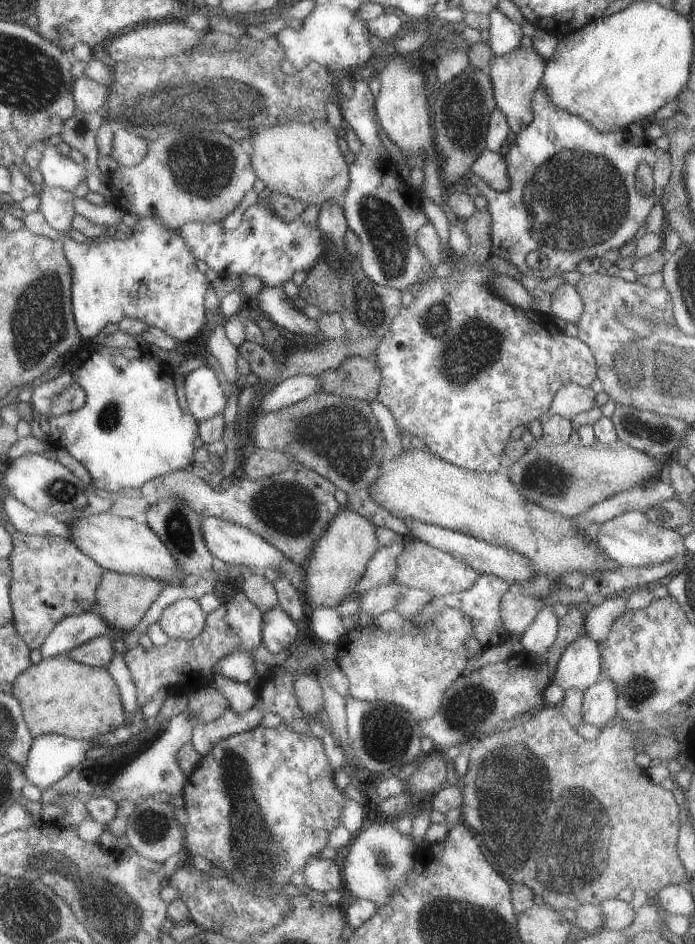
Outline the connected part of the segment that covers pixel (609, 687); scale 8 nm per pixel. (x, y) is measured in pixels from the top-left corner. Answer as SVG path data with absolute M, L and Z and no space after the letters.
M602 676L584 690L582 709L583 722L599 728L618 718L616 700L619 692L611 678Z

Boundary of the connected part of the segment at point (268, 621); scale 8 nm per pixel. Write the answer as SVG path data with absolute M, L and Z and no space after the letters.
M278 606L263 615L261 644L274 654L290 648L300 634L297 622Z

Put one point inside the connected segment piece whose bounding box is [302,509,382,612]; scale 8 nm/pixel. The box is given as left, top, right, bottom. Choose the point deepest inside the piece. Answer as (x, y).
(340, 556)

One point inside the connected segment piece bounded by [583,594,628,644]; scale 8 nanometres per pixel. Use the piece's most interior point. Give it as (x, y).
(598, 620)

